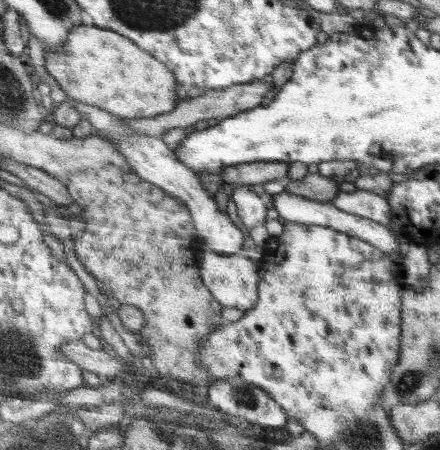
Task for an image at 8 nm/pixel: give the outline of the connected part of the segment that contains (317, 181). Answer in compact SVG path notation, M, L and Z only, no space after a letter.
M308 173L298 180L291 180L285 191L307 199L331 202L340 193L339 185L330 177L322 176L320 173Z

